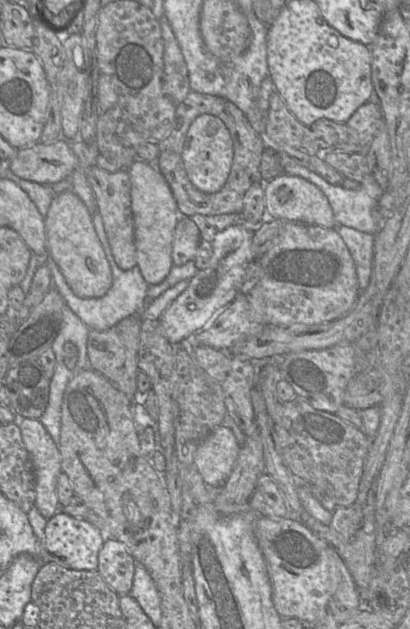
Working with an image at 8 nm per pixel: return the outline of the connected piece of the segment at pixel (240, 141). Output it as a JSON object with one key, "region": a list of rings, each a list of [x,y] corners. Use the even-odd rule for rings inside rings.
{"region":[[[247,117],[243,121],[228,120],[233,141],[233,161],[229,176],[224,186],[215,193],[205,193],[197,189],[189,180],[184,168],[181,154],[172,151],[162,151],[158,156],[159,171],[167,181],[182,216],[191,217],[195,214],[219,215],[225,213],[240,213],[243,210],[244,198],[249,188],[256,182],[261,182],[260,160],[265,147],[265,136],[260,135],[250,124]]]}

